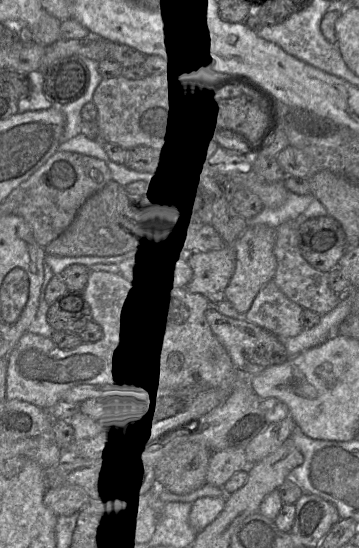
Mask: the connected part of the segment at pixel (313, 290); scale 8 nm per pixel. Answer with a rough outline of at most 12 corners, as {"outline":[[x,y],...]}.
{"outline":[[299,216],[275,228],[273,281],[321,316],[339,300],[300,253]]}

